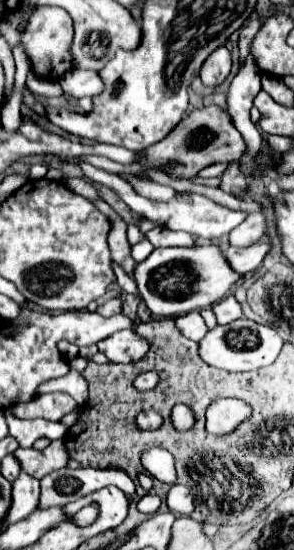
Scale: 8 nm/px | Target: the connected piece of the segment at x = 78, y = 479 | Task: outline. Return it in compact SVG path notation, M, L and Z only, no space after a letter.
M59 469L41 479L39 507L55 507L77 501L97 489L115 485L129 497L135 493L133 479L121 469Z

